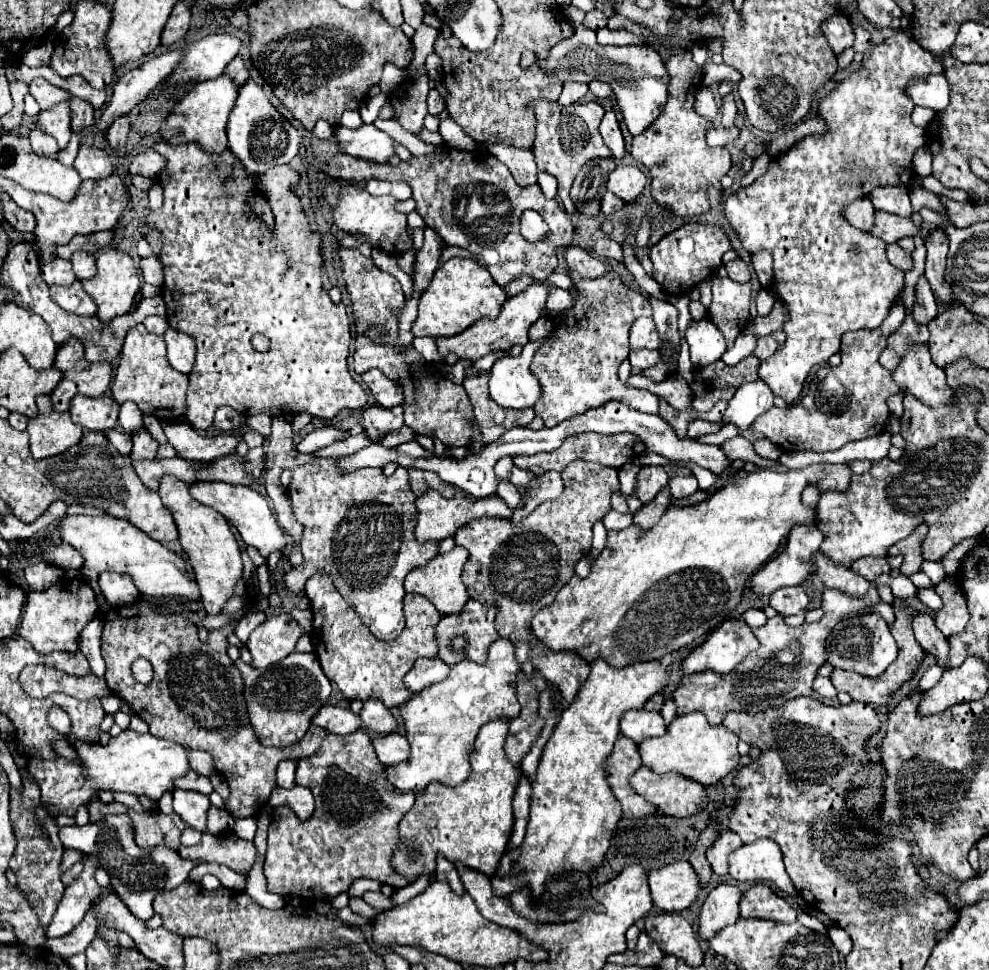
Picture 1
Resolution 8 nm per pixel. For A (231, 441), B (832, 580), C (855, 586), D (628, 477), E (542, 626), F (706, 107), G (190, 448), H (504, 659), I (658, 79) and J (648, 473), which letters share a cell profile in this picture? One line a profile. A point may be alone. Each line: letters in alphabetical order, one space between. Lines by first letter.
A G
B C
D
E
F
H
I
J

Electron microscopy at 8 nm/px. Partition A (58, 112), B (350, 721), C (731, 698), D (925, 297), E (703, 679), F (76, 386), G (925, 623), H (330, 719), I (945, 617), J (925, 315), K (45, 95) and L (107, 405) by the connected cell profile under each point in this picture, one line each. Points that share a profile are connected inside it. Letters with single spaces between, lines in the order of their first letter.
A
B H
C E
D J
F
G
I
K
L

